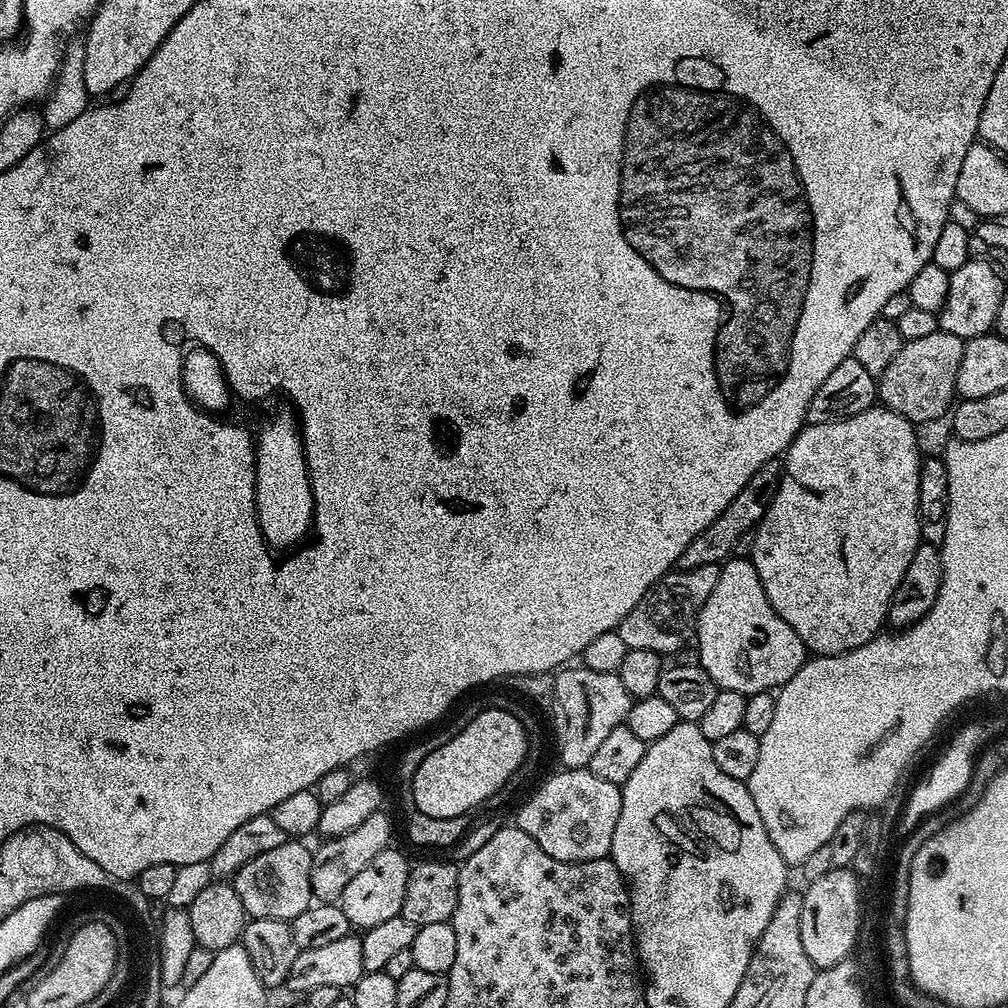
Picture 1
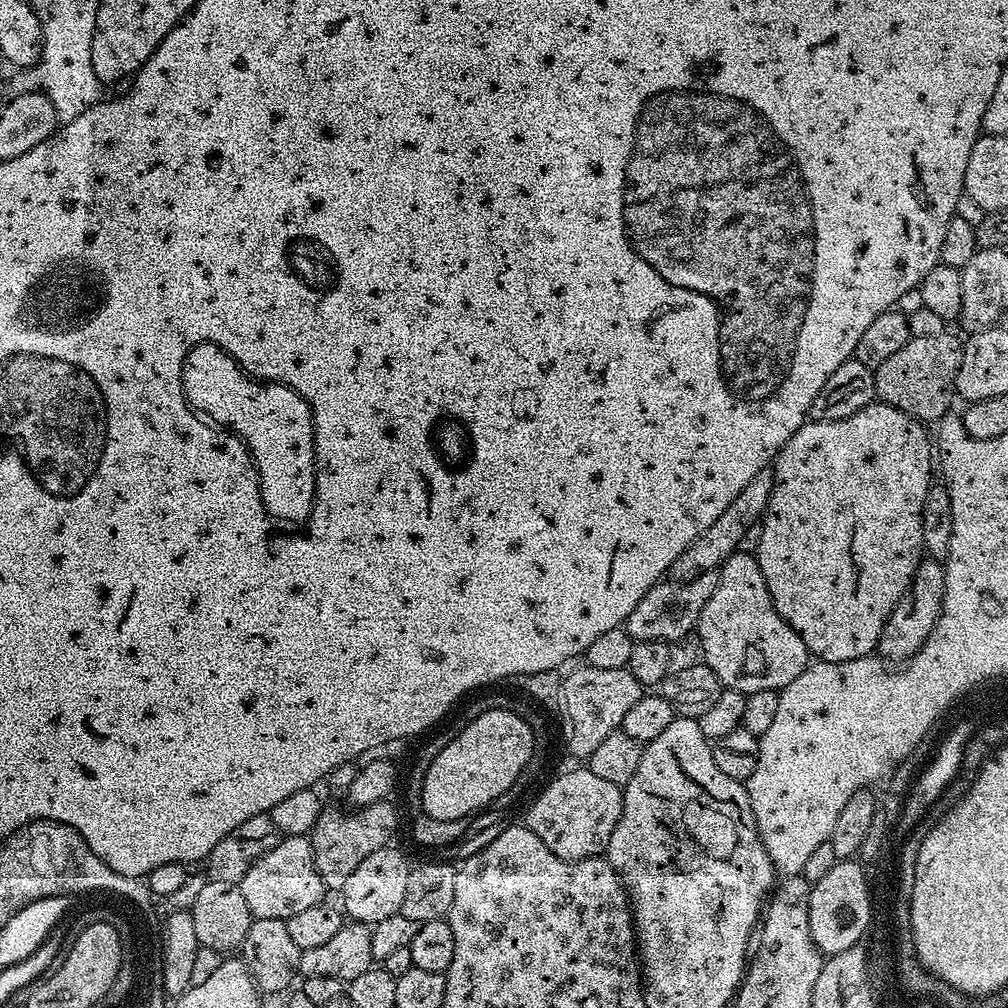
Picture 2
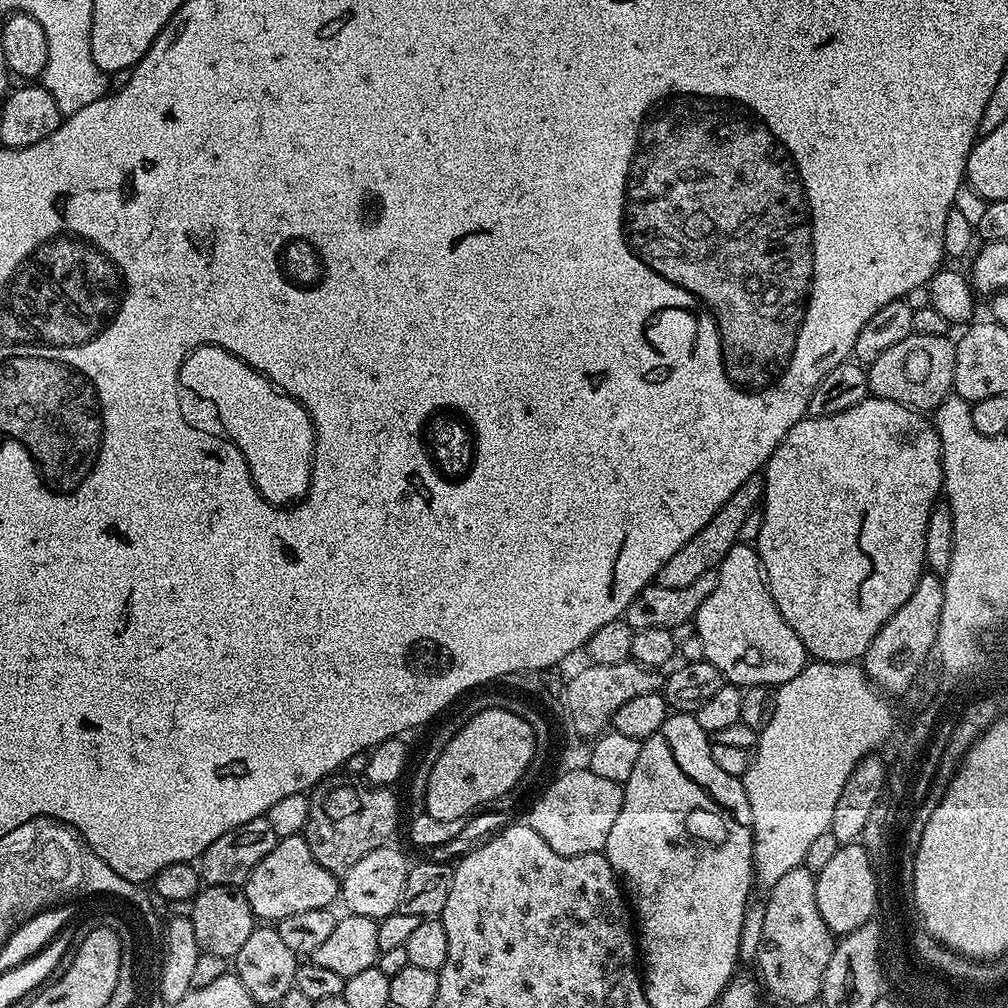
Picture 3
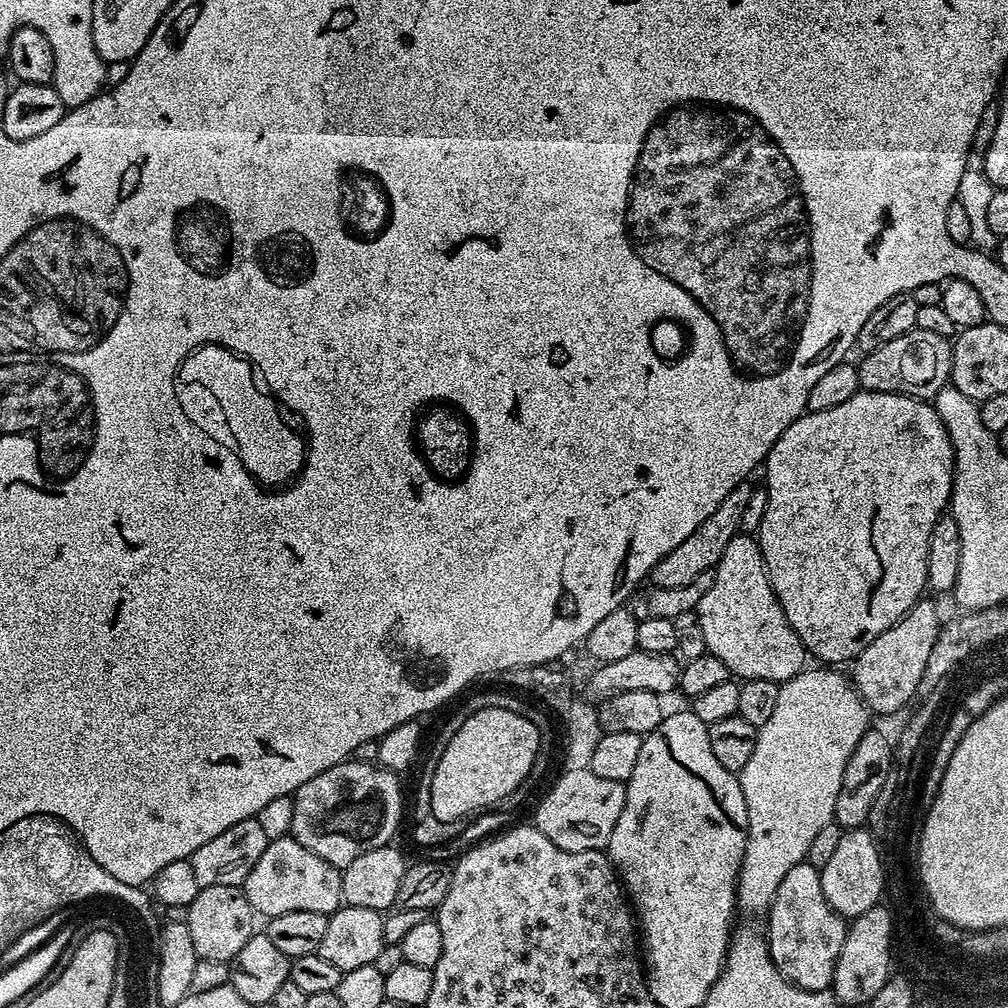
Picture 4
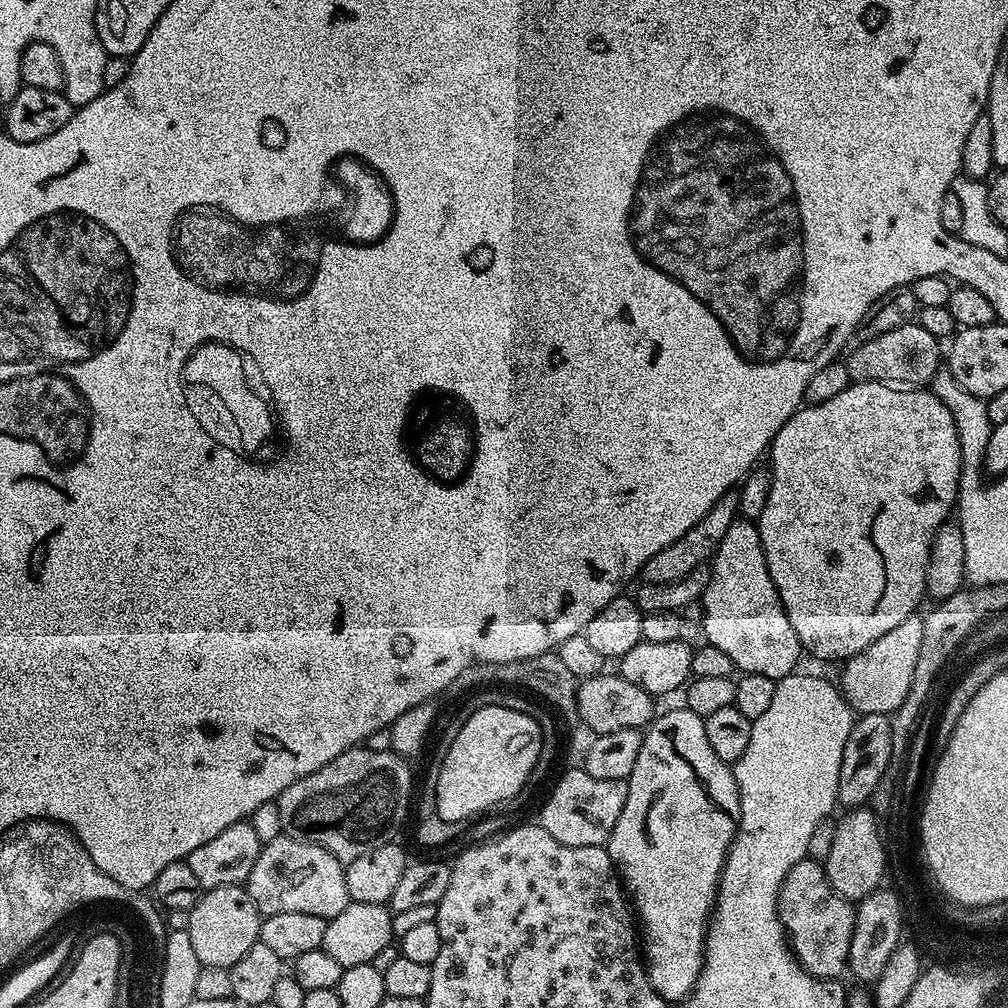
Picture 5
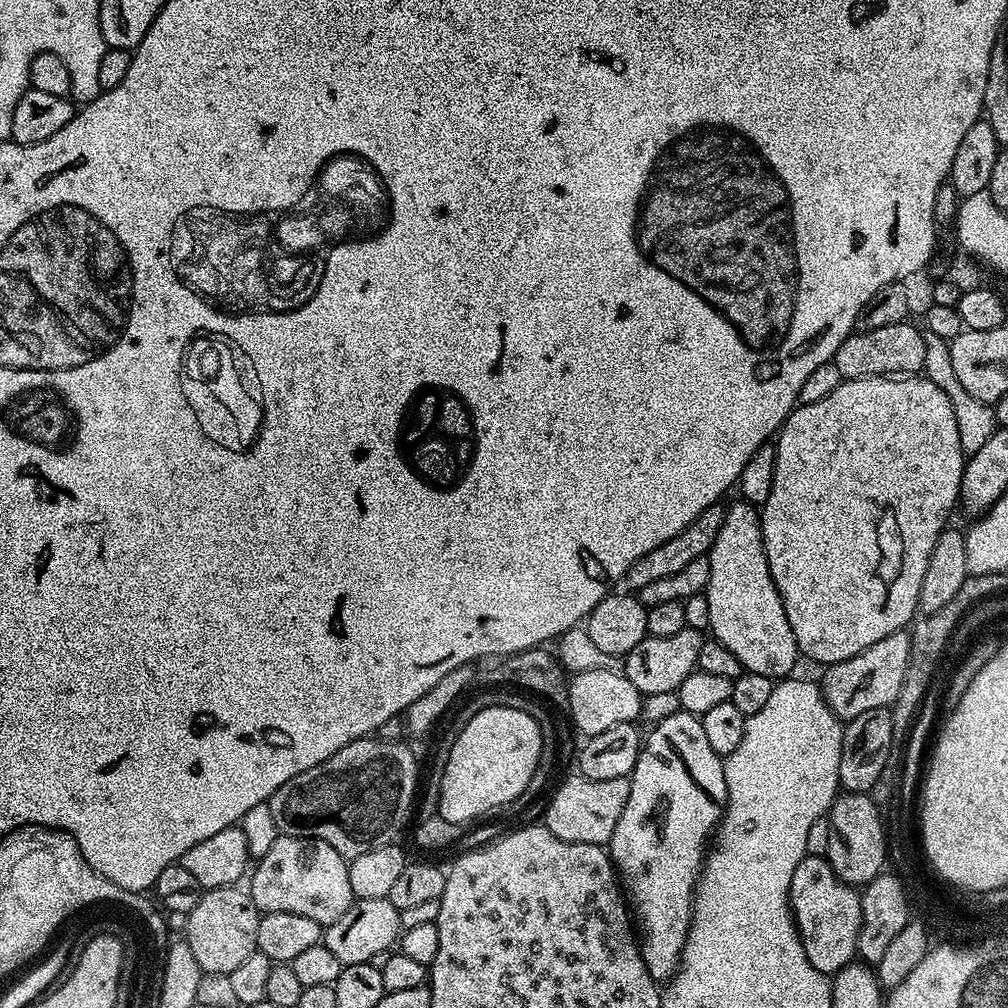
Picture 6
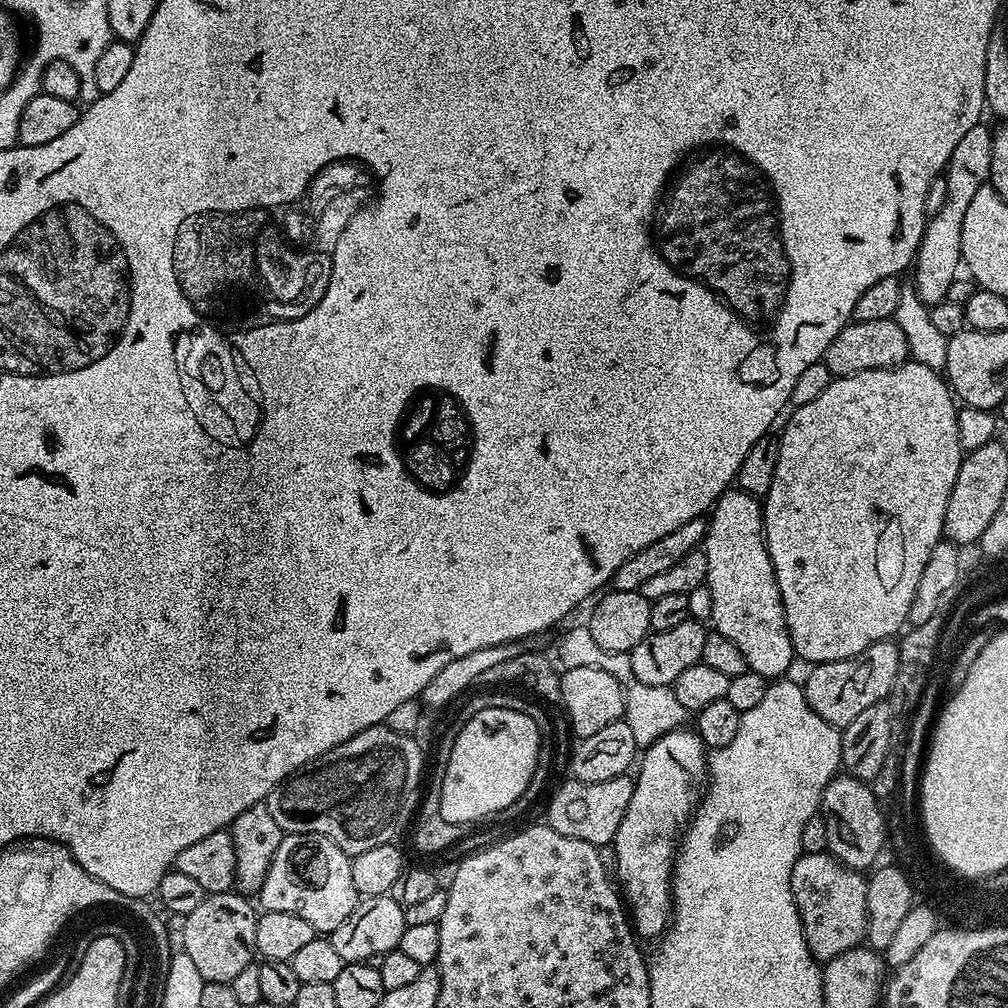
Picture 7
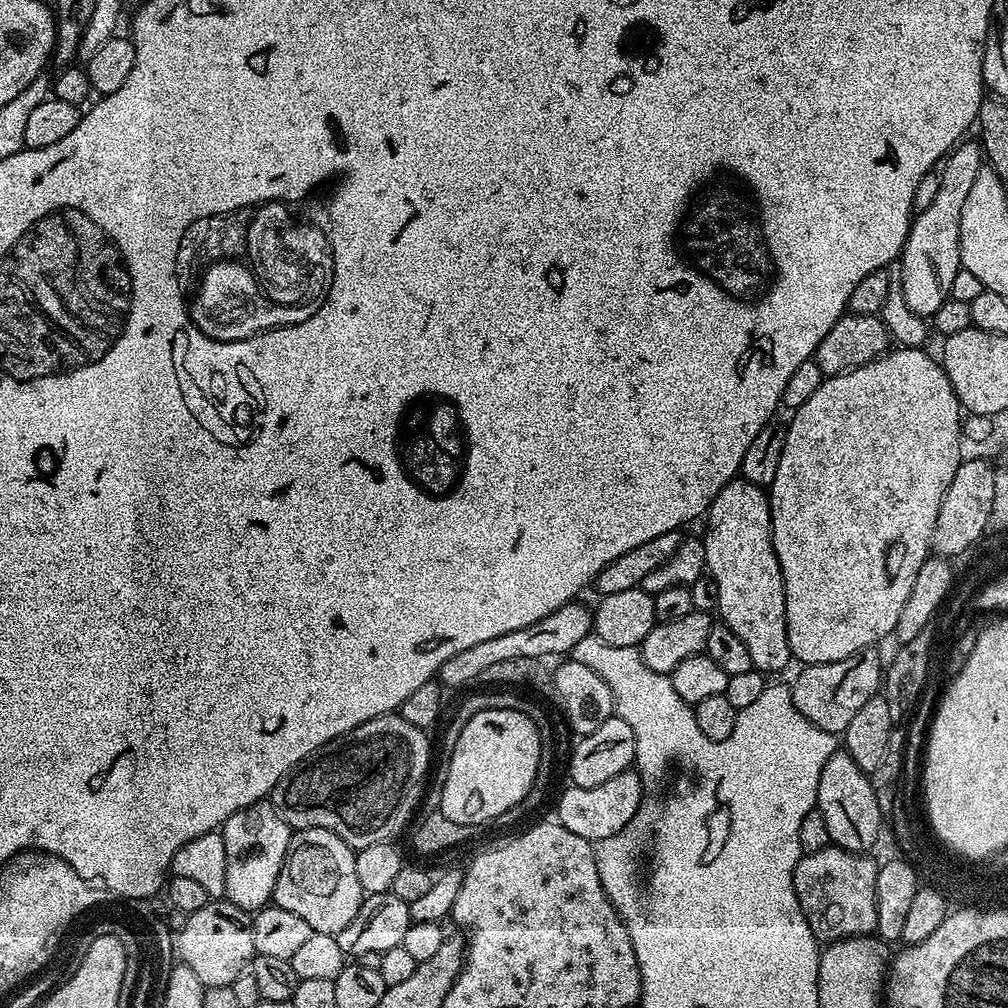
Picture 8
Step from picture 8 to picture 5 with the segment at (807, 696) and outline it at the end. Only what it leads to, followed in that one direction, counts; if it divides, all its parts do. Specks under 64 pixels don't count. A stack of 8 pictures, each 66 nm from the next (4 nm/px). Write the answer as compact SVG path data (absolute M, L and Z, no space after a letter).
M914 614L906 618L906 622L894 626L894 630L882 634L882 638L866 646L866 650L843 661L844 673L838 679L838 687L853 713L888 716L906 702L910 682L914 682L914 669L918 667L918 654L922 651L923 626L923 619Z

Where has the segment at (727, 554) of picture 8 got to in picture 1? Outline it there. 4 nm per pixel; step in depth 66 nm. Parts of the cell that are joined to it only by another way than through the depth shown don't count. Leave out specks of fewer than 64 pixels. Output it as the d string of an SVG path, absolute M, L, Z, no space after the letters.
M733 558L720 565L718 583L710 590L710 598L706 598L706 606L702 606L700 617L696 623L694 644L700 647L698 663L710 674L710 678L720 690L734 690L743 696L753 696L756 692L772 692L778 690L804 665L806 649L802 638L790 630L790 626L770 606L770 598L766 598L766 590L762 586L762 578L758 578L758 570L754 570L751 559Z

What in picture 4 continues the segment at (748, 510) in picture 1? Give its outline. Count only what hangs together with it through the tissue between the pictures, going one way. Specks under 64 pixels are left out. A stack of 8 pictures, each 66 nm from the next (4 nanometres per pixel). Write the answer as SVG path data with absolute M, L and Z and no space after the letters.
M748 482L734 486L734 490L730 490L730 494L722 498L718 510L714 510L714 514L710 514L710 518L706 518L706 522L702 522L702 526L698 526L698 530L694 530L694 534L690 534L690 538L682 542L682 546L674 546L670 554L663 556L652 567L651 583L658 586L686 586L689 582L694 582L698 574L713 571L716 563L722 558L722 550L726 550L730 543L730 538L740 532L742 514L749 503L752 489L753 485Z

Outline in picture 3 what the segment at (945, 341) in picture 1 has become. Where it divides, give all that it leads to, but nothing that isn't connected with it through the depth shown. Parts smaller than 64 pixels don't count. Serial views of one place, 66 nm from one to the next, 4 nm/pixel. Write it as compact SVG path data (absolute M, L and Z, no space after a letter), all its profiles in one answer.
M912 333L890 346L867 367L868 391L871 395L896 401L917 411L935 411L953 391L955 341L942 335Z

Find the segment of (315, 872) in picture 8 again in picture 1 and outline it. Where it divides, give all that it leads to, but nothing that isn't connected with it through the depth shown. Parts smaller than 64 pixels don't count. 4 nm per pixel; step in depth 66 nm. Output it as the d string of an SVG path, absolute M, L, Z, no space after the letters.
M296 838L289 839L288 843L276 847L275 850L266 850L266 854L258 854L258 858L246 862L246 866L238 870L238 874L231 881L231 886L238 894L238 898L242 898L242 906L251 919L274 918L291 922L294 918L298 918L298 914L302 914L302 910L306 910L314 903L310 886L313 849L307 848L304 844L307 843Z

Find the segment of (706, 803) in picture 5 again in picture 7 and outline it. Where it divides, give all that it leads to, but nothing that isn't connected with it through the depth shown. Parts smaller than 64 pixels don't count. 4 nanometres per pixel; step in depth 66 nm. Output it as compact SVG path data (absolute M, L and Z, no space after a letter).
M681 726L674 732L659 736L652 745L643 749L640 773L634 776L634 795L630 798L630 806L626 806L626 818L622 818L622 826L618 826L614 841L614 872L630 909L635 931L643 939L645 936L652 941L663 937L670 923L670 885L678 841L706 791L709 753L695 731L688 729L687 732L686 729Z

